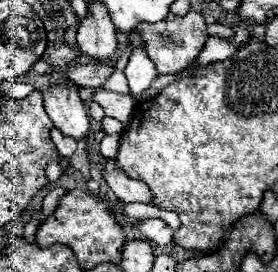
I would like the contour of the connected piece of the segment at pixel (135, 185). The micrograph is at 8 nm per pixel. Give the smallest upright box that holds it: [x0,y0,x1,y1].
[102,159,154,205]

